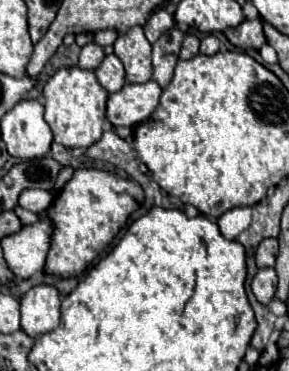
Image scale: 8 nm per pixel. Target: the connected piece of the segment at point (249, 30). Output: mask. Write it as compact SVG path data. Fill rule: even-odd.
M258 18L256 20L244 20L240 26L228 28L224 34L230 40L230 44L234 44L242 50L248 50L248 48L258 50L266 42L264 32L262 32L262 22Z

